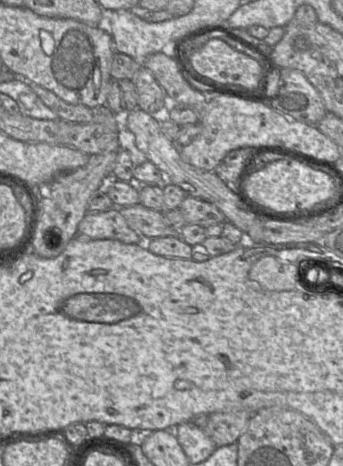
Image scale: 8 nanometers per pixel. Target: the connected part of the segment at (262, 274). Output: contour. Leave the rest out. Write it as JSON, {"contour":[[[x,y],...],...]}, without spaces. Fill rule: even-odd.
{"contour":[[[265,256],[251,266],[248,277],[269,291],[284,291],[299,287],[299,279],[304,271],[302,265]]]}

